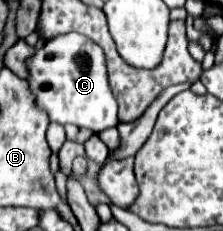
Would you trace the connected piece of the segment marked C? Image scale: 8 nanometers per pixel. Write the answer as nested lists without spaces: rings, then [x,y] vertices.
[[[62,34],[44,42],[26,60],[28,84],[36,96],[36,106],[44,110],[50,122],[76,124],[98,134],[104,128],[118,126],[118,104],[108,86],[108,68],[104,50],[82,34]]]

